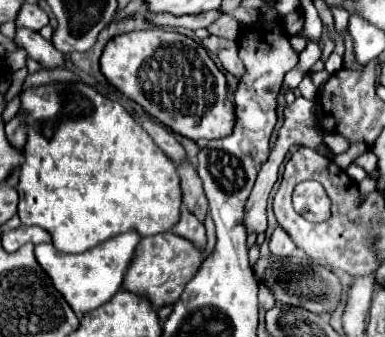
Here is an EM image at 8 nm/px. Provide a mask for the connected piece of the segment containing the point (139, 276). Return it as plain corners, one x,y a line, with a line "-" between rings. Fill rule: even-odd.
172,232
148,236
148,238
142,238
142,242
138,244
136,256
126,272
122,286
136,294
148,296
154,308
162,308
162,306
174,304
180,298
186,284
196,276
202,262
204,262
202,250
196,244
188,242
186,238
180,238

